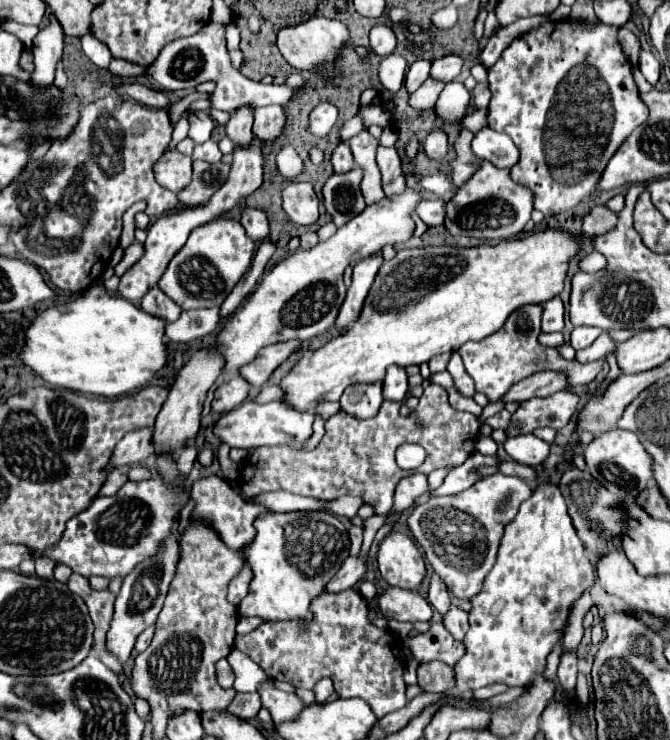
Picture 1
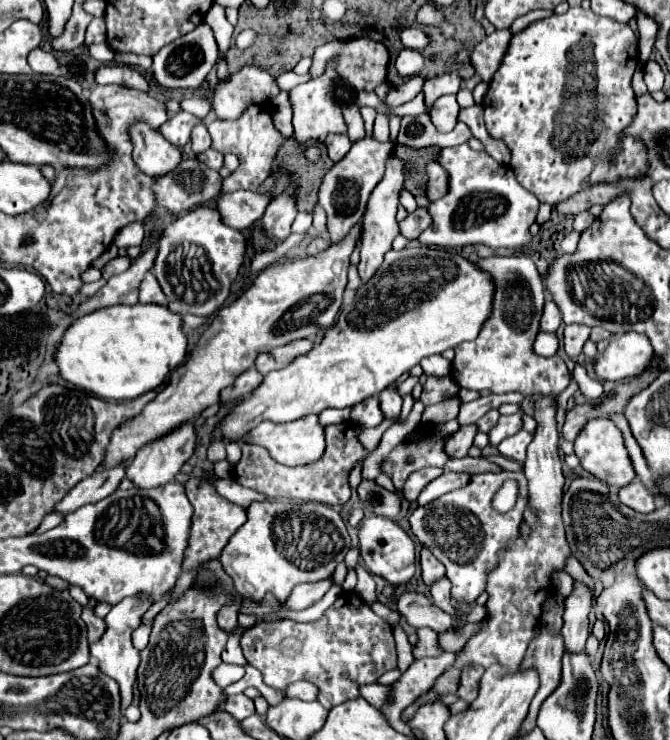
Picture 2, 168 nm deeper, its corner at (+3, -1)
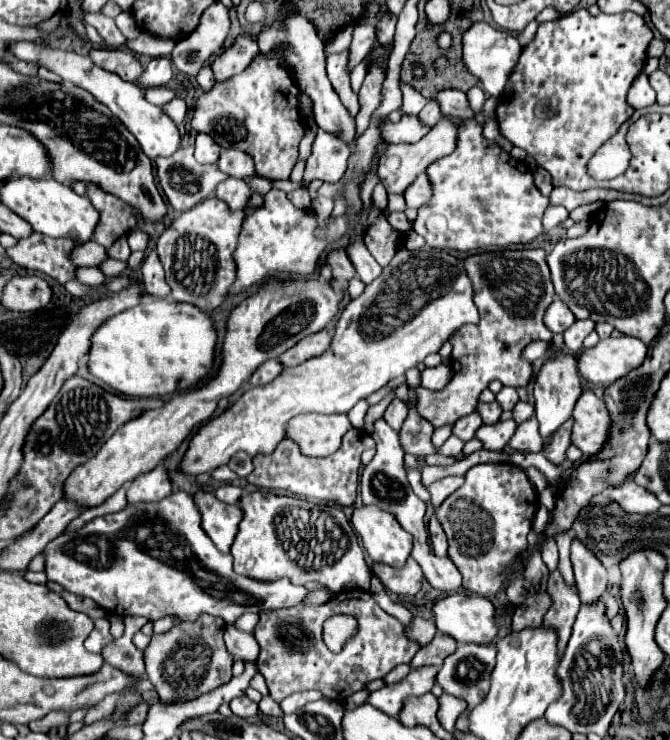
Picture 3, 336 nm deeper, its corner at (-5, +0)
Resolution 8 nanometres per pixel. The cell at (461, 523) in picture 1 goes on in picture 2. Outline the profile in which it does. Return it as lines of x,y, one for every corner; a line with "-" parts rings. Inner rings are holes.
500,471
500,473
476,473
472,475
472,481
462,487
460,491
450,491
448,495
428,503
428,505
418,505
412,515
410,515
410,529
416,535
416,539
422,545
428,545
428,549
432,549
434,557
446,567
446,577
452,583
452,599
454,601
462,601
462,603
474,603
476,597
486,589
486,575
490,569
496,567
498,563
498,551
516,537
520,523
522,523
522,513
526,509
528,503
528,483
524,481
524,473
514,473
514,471
-
506,479
516,479
520,485
520,495
516,501
516,507
508,513
496,513
490,507
492,495
496,493
496,489
506,481

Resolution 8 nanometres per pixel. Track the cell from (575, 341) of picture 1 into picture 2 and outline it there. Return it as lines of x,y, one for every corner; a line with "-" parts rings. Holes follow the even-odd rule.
566,325
566,329
564,329
564,349
566,349
566,355
576,359
582,353
582,347
588,341
588,337
590,337
590,327

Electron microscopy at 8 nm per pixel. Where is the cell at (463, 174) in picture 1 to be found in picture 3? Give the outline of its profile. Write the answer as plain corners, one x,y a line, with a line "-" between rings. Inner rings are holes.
420,174
412,182
412,188
408,188
408,192
404,192
406,206
408,208
414,208
414,210
418,210
420,206
424,206
430,196
432,196
432,188
430,188
430,182
428,182
428,176
426,174

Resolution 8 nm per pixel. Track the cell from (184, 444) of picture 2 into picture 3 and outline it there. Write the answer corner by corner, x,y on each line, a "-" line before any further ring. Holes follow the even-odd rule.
158,464
154,470
138,476
126,492
128,504
138,504
138,502
156,502
168,496
172,490
168,472
164,470
164,464

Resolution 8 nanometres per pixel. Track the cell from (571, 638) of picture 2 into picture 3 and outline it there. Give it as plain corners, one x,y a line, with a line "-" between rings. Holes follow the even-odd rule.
572,534
572,568
576,576
576,588
580,600
590,604
606,592
606,568
600,564
596,554

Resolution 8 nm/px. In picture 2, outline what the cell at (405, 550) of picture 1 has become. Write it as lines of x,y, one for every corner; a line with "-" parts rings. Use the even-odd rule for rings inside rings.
368,517
362,521
362,527
358,531
360,539
360,557
366,565
366,569
372,575
382,577
390,585
402,585
410,581
414,575
414,541
408,537
408,533
394,521
386,517

